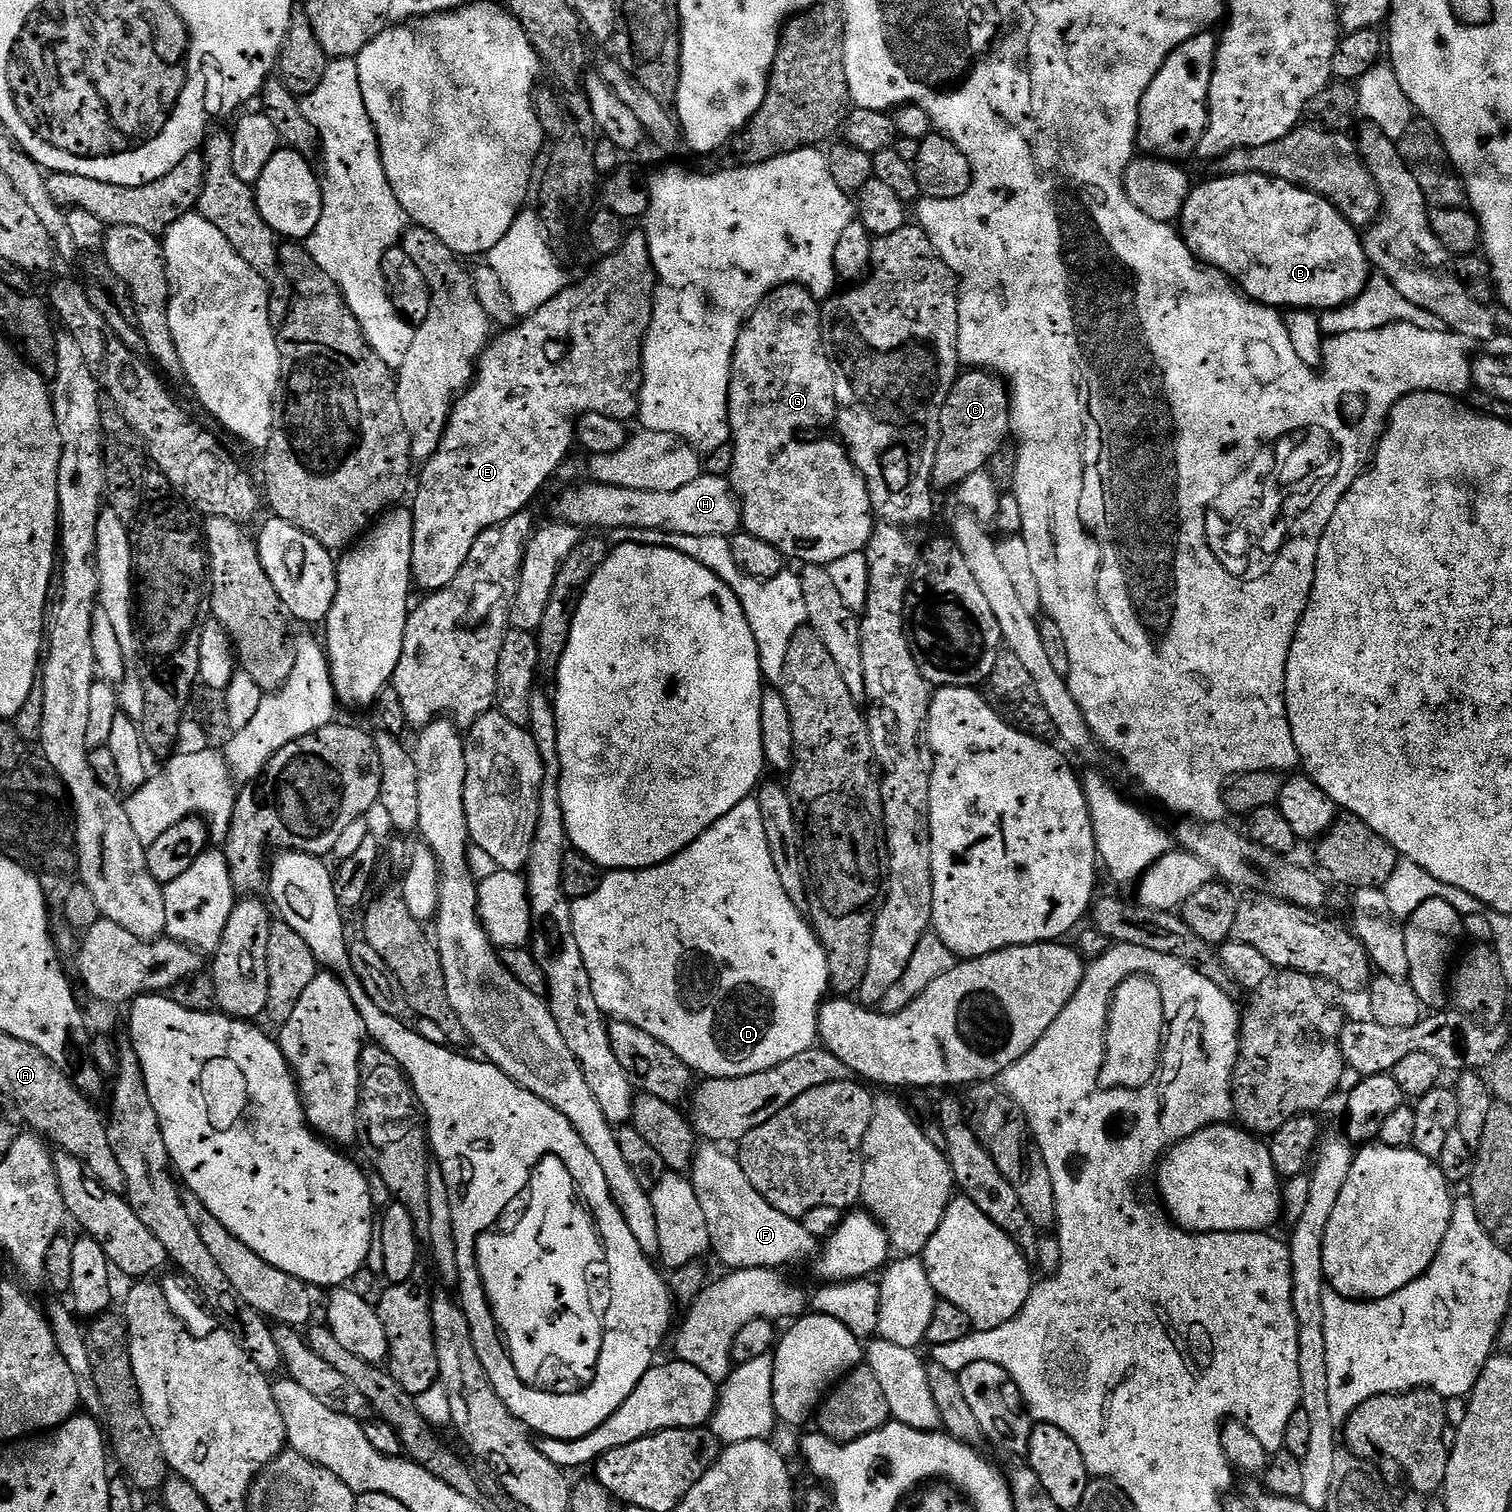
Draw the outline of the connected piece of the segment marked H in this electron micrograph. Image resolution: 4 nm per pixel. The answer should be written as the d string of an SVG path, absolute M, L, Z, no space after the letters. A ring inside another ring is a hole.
M701 474L690 482L690 486L682 486L682 490L630 490L609 484L587 482L581 488L569 487L560 496L556 504L556 512L565 524L573 524L575 528L637 528L638 530L658 530L659 532L673 532L694 538L710 538L711 536L727 536L729 538L741 531L740 502L732 492L731 483L720 476Z

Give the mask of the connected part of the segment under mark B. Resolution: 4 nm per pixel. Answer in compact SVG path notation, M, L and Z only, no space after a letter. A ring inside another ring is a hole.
M1220 176L1215 179L1208 180L1205 184L1197 183L1193 187L1192 191L1188 193L1188 200L1184 204L1184 211L1180 213L1178 221L1178 231L1183 236L1186 246L1196 255L1197 260L1207 264L1209 268L1217 268L1219 272L1223 272L1229 281L1239 285L1248 299L1254 300L1266 308L1277 310L1340 308L1343 304L1351 305L1352 300L1358 298L1358 294L1362 294L1370 275L1368 256L1364 252L1364 241L1361 233L1352 227L1352 223L1329 200L1313 192L1308 192L1304 188L1294 186L1290 182L1282 182L1269 176Z

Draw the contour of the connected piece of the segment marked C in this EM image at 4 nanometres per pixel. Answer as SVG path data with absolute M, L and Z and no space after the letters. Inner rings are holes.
M964 370L942 406L940 441L932 483L937 489L959 486L970 474L987 469L990 458L1006 443L1012 426L1010 389L999 376L987 370Z

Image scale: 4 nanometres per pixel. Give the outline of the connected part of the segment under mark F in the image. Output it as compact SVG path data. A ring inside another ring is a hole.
M700 1146L692 1157L690 1179L694 1194L698 1194L698 1206L702 1206L702 1214L706 1214L706 1226L712 1239L711 1251L725 1264L725 1269L738 1268L770 1268L783 1269L783 1264L796 1264L804 1260L818 1248L817 1237L806 1234L806 1226L800 1220L782 1214L782 1210L774 1210L754 1186L750 1186L750 1178L742 1170L739 1159L735 1155L727 1156L720 1146Z

